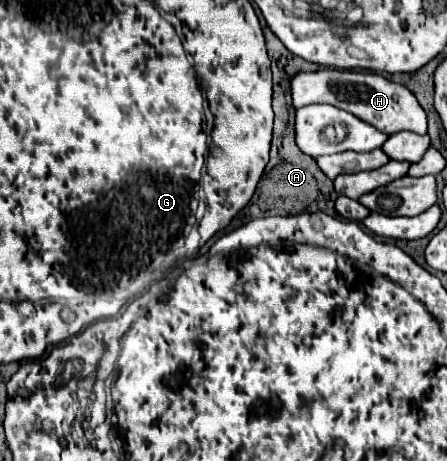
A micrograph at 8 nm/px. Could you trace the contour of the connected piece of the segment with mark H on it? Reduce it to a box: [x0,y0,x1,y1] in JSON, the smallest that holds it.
[290,68,426,136]

